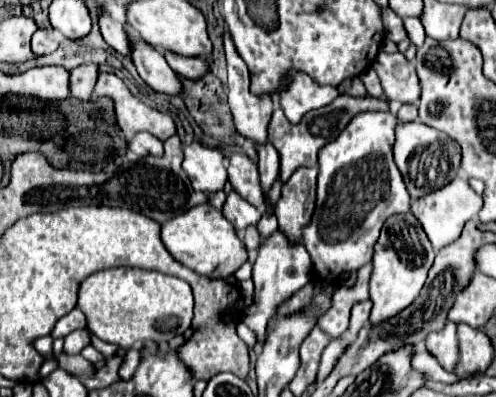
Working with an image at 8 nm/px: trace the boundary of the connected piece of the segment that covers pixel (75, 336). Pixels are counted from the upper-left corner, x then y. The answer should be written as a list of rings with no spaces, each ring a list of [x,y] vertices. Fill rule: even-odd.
[[[88,328],[73,331],[64,338],[64,352],[80,354],[84,347],[90,345],[90,331]]]

